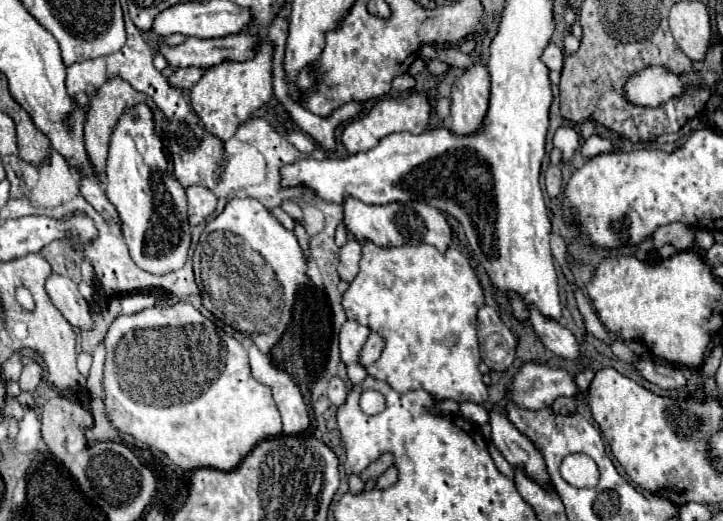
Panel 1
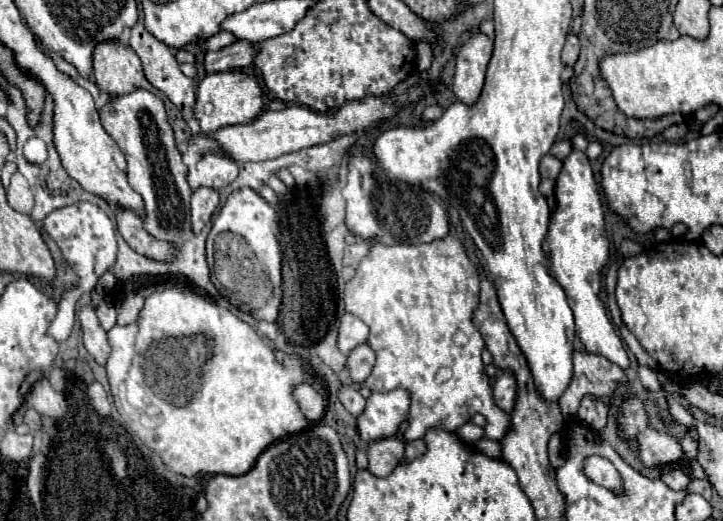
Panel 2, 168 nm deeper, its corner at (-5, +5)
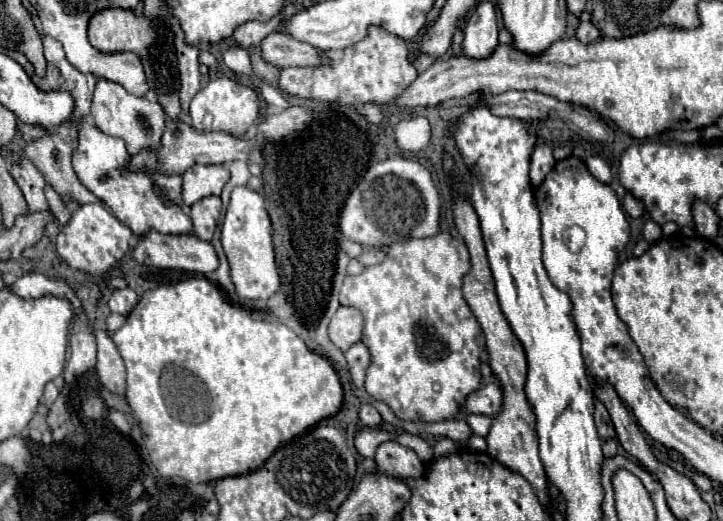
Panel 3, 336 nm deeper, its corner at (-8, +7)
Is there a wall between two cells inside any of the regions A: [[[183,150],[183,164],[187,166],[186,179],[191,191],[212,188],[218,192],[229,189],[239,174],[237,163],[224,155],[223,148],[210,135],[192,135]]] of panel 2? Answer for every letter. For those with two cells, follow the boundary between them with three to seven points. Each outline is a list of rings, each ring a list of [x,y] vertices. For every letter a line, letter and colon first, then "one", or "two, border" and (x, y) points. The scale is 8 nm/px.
A: one

